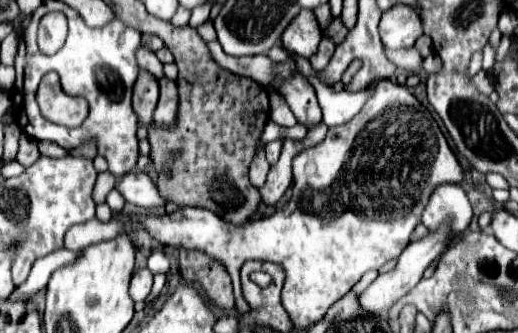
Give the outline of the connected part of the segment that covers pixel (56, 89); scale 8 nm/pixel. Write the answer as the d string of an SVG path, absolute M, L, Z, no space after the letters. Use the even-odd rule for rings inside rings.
M54 73L44 75L38 87L38 105L46 119L64 127L78 127L88 115L86 99L66 95L60 87L58 75Z

